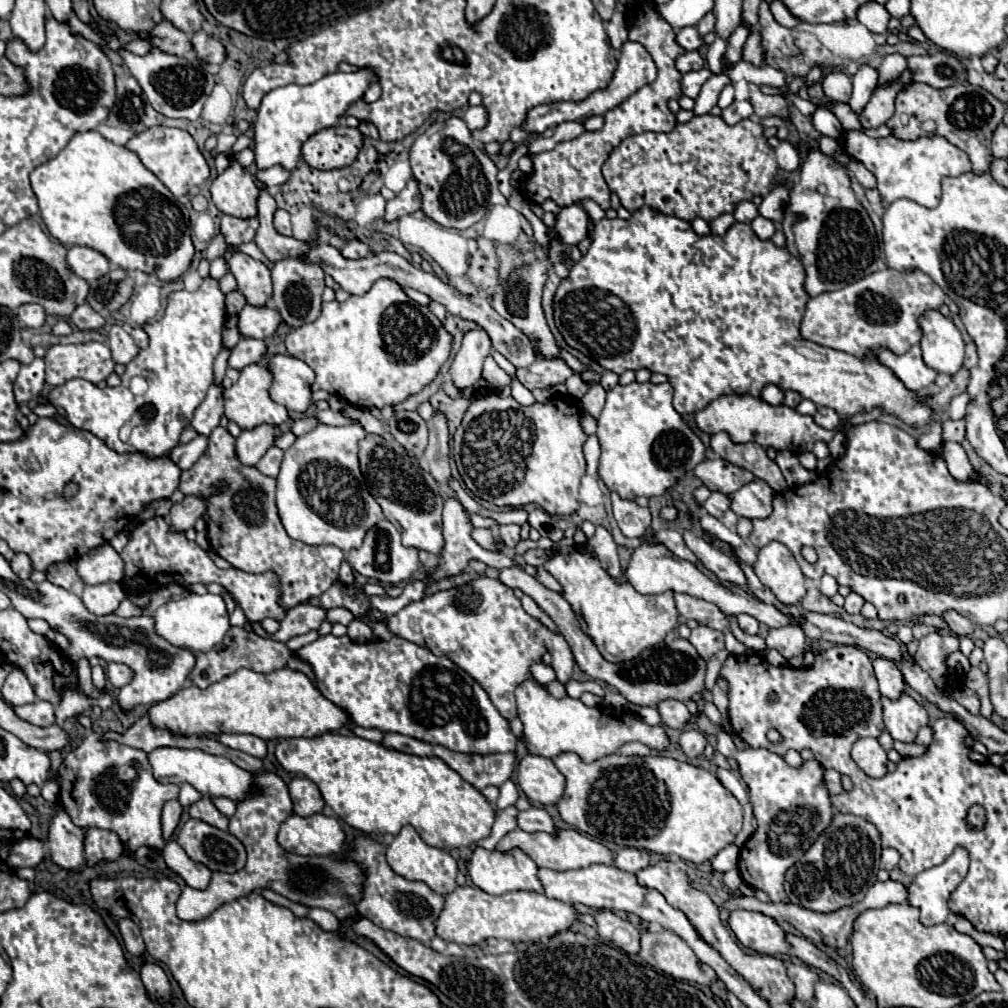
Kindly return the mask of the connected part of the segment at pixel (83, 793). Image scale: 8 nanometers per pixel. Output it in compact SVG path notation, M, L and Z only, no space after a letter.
M90 732L64 756L54 776L60 788L58 804L76 826L112 830L130 850L140 846L160 850L164 846L158 816L164 802L178 798L180 786L154 780L148 756L142 750L118 742L102 742L96 732Z

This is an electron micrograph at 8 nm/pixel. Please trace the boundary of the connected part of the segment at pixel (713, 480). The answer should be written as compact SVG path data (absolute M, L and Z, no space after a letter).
M708 458L706 462L700 462L694 470L694 476L698 476L710 490L718 490L724 494L732 494L756 480L752 472L738 468L722 458Z

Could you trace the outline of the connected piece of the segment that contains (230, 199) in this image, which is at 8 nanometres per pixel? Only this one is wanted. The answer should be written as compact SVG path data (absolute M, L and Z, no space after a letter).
M230 158L230 166L212 180L210 194L216 208L224 214L236 218L256 216L258 186L252 174L234 158Z

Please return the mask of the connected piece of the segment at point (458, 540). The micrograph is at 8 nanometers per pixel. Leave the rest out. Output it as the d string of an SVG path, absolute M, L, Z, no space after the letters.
M448 496L444 500L444 540L446 540L446 546L442 550L442 556L440 556L440 564L438 564L438 570L432 574L436 580L440 578L446 578L446 576L454 576L454 574L462 574L468 566L468 560L476 559L484 562L487 566L497 569L507 568L512 566L514 560L510 560L506 554L496 554L496 552L490 552L490 550L484 550L474 538L472 538L472 522L470 522L470 514L468 510L460 504L458 498L454 496Z

